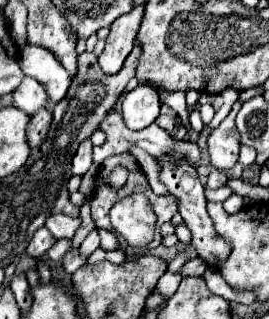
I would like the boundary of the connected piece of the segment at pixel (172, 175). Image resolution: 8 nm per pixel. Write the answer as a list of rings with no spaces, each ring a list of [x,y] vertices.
[[[160,162],[160,180],[178,198],[180,214],[182,214],[184,224],[188,226],[188,230],[192,234],[190,244],[196,248],[198,256],[206,264],[210,264],[214,268],[220,268],[220,262],[224,262],[228,258],[228,254],[230,254],[230,244],[222,242],[222,238],[218,238],[214,234],[214,226],[210,222],[210,216],[206,214],[206,198],[204,198],[204,188],[202,188],[202,184],[198,180],[198,172],[190,166],[190,162],[180,162],[178,168],[174,164],[170,164],[170,162]]]

